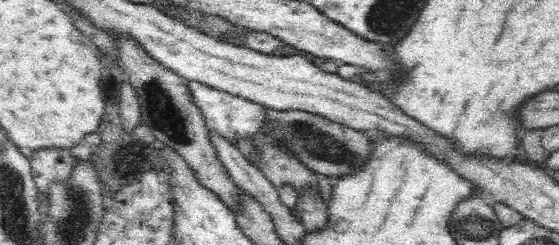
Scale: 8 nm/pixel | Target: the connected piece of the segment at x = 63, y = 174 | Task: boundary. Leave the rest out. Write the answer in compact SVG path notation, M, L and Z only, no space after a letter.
M39 148L35 150L31 154L31 175L42 197L45 198L48 195L50 184L52 184L54 180L66 182L68 176L72 174L72 170L74 170L76 164L78 164L78 159L72 156L70 149Z

